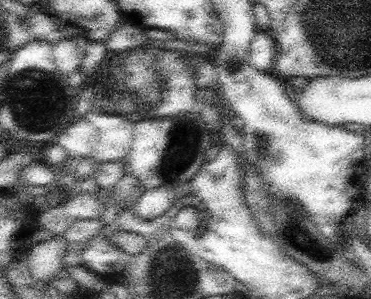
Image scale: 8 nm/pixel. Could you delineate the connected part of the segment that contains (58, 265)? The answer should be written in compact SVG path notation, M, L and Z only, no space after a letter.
M55 236L46 242L40 242L26 254L28 271L31 278L37 282L48 283L63 275L63 259L66 254L63 236Z

